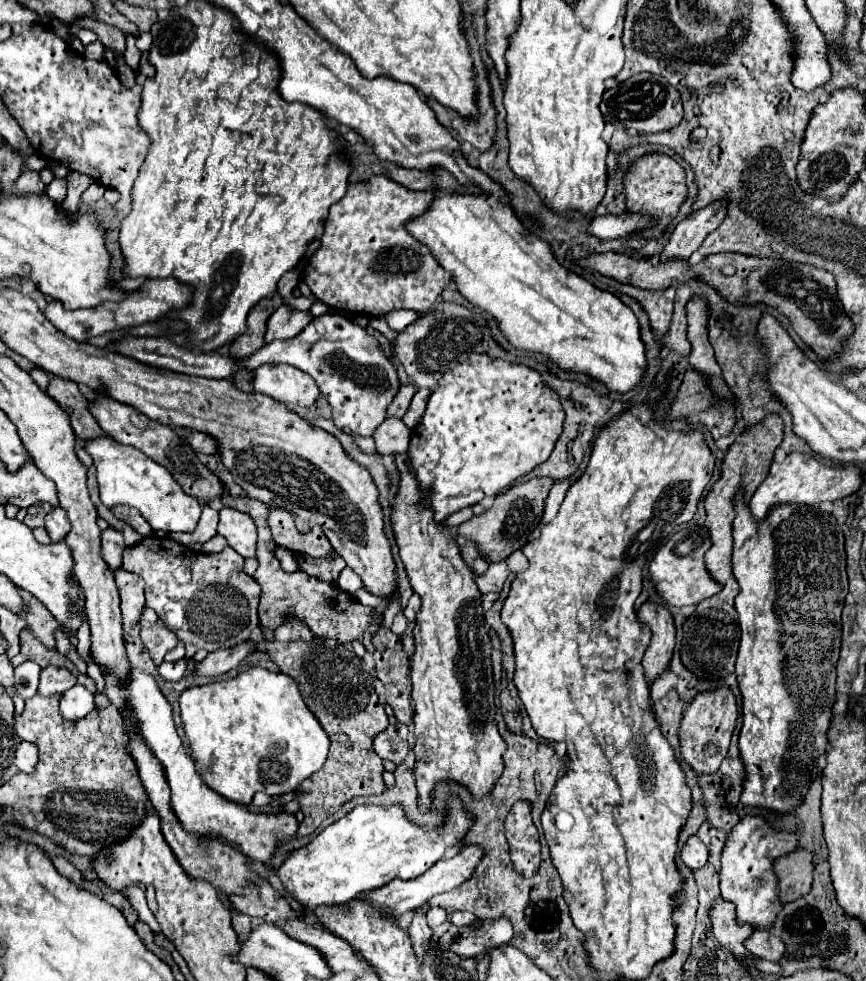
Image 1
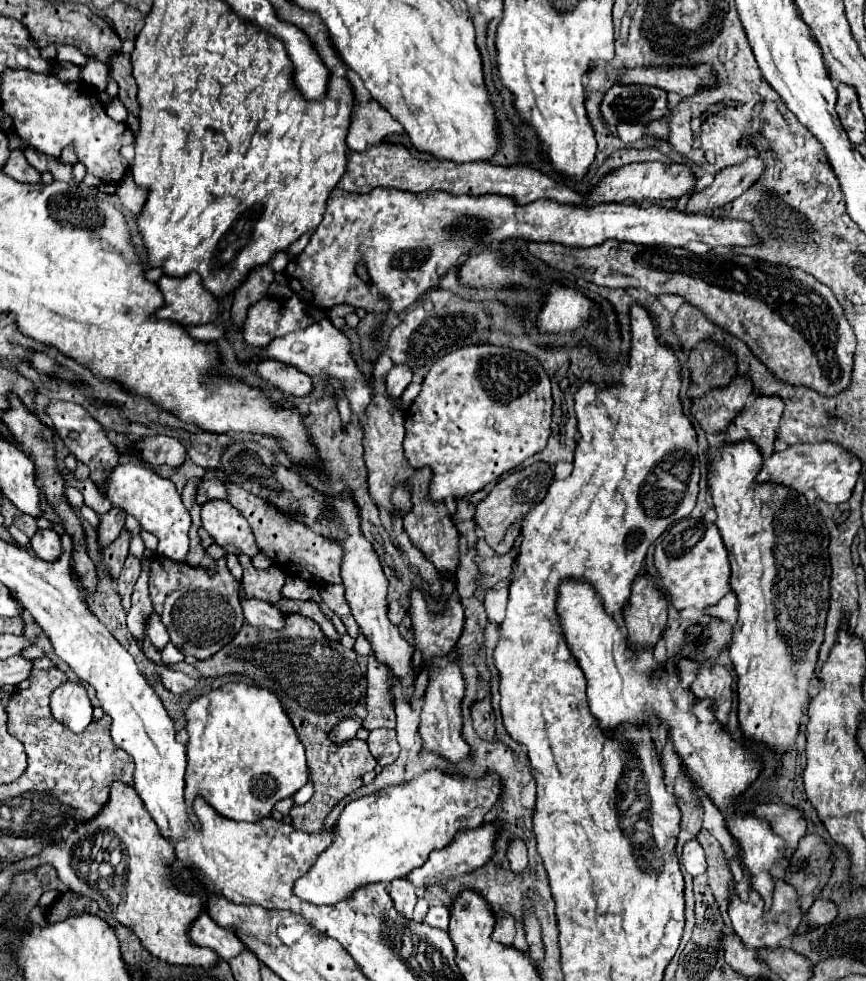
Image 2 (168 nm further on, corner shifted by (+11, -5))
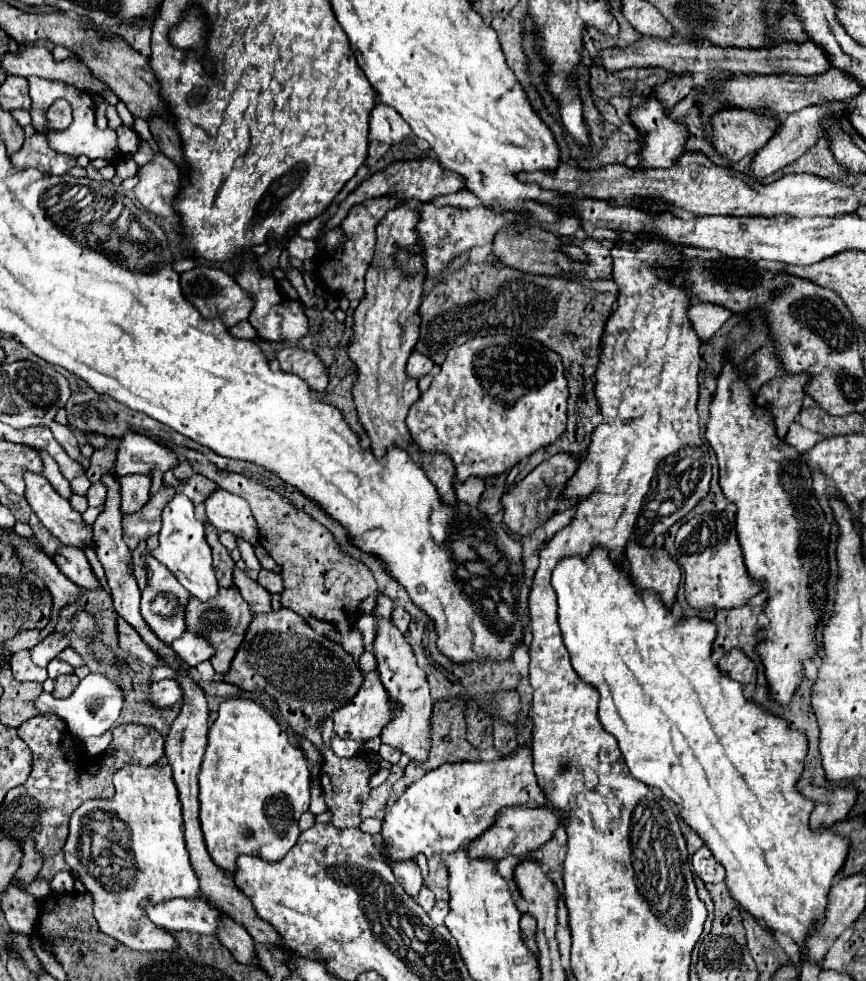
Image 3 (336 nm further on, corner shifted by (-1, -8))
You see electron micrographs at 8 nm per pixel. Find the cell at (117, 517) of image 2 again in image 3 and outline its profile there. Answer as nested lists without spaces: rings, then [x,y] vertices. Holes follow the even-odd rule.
[[[128,474],[118,480],[122,496],[122,514],[138,512],[150,498],[152,476],[148,474]]]

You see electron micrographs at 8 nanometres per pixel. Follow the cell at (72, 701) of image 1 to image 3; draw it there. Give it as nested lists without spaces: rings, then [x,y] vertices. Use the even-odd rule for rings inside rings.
[[[88,674],[84,680],[80,680],[80,684],[78,684],[78,688],[74,690],[72,696],[58,700],[52,694],[44,692],[44,694],[38,696],[38,700],[34,704],[40,712],[54,714],[54,716],[62,718],[72,736],[88,738],[88,736],[102,736],[112,728],[112,724],[120,716],[120,710],[122,710],[122,704],[124,704],[124,692],[112,680],[108,680],[106,676]]]

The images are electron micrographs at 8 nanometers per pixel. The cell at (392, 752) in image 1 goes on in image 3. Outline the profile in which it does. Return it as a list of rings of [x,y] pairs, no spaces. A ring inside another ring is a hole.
[[[382,744],[380,746],[380,750],[378,750],[378,754],[386,760],[386,762],[390,762],[392,766],[402,758],[402,754],[396,750],[396,748],[390,748],[390,746],[386,746],[386,744]]]

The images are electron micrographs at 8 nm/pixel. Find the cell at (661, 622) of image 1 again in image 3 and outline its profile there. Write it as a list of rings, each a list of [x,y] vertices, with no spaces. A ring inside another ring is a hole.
[[[628,542],[626,558],[634,584],[660,592],[664,604],[672,608],[682,574],[680,566],[672,560],[672,556],[664,548],[644,548],[636,542]]]

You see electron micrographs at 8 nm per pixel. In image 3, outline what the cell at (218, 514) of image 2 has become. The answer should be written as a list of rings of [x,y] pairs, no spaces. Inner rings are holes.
[[[218,488],[204,504],[208,520],[216,526],[218,532],[232,532],[234,536],[252,544],[258,542],[258,526],[244,498]]]

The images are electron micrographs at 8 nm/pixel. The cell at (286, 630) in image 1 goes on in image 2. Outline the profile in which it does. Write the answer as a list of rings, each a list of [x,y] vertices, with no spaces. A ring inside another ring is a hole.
[[[244,599],[242,601],[242,609],[244,609],[244,617],[252,627],[268,627],[272,631],[280,631],[284,629],[284,621],[286,621],[286,613],[266,601],[260,599]]]

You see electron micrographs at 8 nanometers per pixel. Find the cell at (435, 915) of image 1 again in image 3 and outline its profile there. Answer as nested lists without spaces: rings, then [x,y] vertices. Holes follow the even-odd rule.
[[[424,886],[420,892],[418,892],[418,896],[416,896],[416,902],[426,910],[426,912],[430,912],[432,910],[432,906],[434,906],[434,902],[436,902],[436,898],[434,898],[434,894],[432,894],[432,890],[428,888],[428,886]]]

